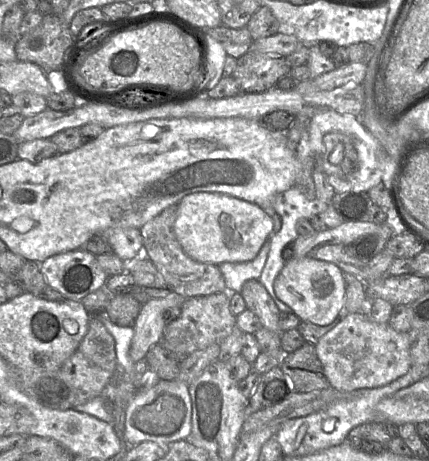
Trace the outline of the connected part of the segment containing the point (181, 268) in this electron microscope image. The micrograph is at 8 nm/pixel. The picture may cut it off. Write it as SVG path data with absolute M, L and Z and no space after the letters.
M173 204L165 208L140 228L143 239L142 256L152 261L172 291L186 298L225 291L225 279L220 271L219 265L196 261L182 249L173 230L177 210L178 204Z

